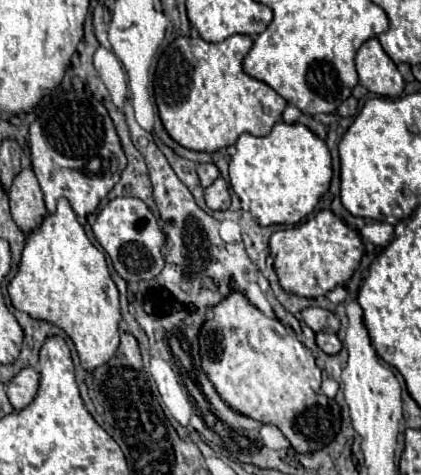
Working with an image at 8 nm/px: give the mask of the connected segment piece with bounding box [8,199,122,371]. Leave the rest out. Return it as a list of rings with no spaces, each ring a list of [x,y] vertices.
[[[60,199],[56,213],[46,215],[42,225],[26,237],[22,261],[8,285],[8,295],[18,311],[66,331],[86,371],[114,357],[120,343],[118,323],[122,319],[118,289],[110,279],[104,255],[90,243],[66,199]]]

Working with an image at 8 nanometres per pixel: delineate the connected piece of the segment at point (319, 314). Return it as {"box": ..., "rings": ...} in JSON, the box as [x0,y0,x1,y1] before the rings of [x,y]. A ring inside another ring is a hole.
{"box":[300,307,340,333],"rings":[[[306,307],[300,311],[302,315],[302,321],[314,331],[326,331],[326,333],[336,333],[338,327],[340,327],[340,319],[328,311],[328,309],[322,309],[322,307]]]}

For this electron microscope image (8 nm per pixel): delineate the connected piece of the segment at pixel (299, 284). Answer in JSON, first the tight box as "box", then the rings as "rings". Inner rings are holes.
{"box":[270,211,364,297],"rings":[[[320,211],[306,223],[272,233],[270,255],[274,257],[274,269],[280,277],[280,285],[284,287],[284,291],[300,295],[300,297],[320,297],[320,295],[326,295],[328,291],[332,291],[334,287],[344,285],[352,277],[352,273],[356,271],[356,267],[360,265],[360,259],[364,255],[364,243],[362,243],[360,233],[354,231],[352,227],[348,227],[344,221],[340,221],[332,211]]]}

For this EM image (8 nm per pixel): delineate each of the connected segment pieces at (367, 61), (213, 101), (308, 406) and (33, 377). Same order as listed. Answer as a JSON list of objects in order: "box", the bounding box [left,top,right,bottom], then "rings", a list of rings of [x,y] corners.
[{"box":[356,39,404,97],"rings":[[[368,39],[356,53],[356,69],[360,85],[384,97],[400,97],[404,79],[394,61],[382,51],[378,39]]]},{"box":[154,35,288,153],"rings":[[[232,35],[220,43],[208,43],[200,37],[178,37],[164,49],[154,73],[154,97],[164,129],[176,143],[192,151],[214,153],[234,145],[242,133],[268,135],[274,123],[282,119],[282,111],[288,103],[272,87],[242,71],[242,59],[250,47],[252,39],[248,35]]]},{"box":[200,291,342,455],"rings":[[[234,291],[234,295],[218,303],[218,307],[214,307],[212,311],[212,319],[208,319],[200,331],[200,353],[202,367],[206,369],[220,397],[234,411],[244,413],[260,423],[278,427],[296,453],[308,455],[332,443],[340,433],[342,411],[334,399],[328,399],[320,393],[322,371],[316,365],[316,359],[310,353],[310,349],[298,341],[296,333],[290,327],[284,327],[280,321],[266,317],[238,291]]]},{"box":[6,367,38,411],"rings":[[[26,367],[6,385],[6,395],[16,411],[22,411],[34,401],[38,393],[38,377],[34,367]]]}]

